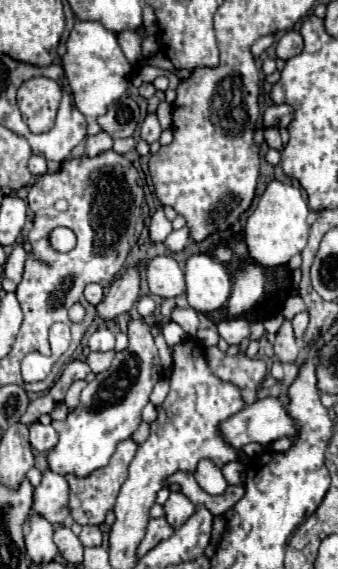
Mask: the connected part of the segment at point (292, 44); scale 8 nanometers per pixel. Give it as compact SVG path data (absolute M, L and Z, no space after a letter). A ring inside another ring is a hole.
M288 30L288 32L278 40L276 56L282 58L282 60L288 60L288 58L300 54L300 48L304 48L302 36L300 36L296 30Z

